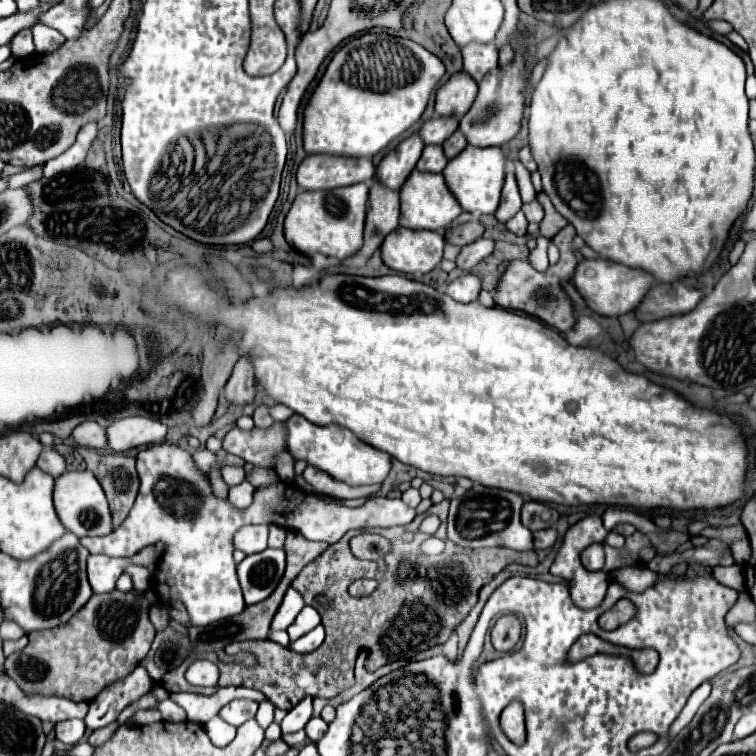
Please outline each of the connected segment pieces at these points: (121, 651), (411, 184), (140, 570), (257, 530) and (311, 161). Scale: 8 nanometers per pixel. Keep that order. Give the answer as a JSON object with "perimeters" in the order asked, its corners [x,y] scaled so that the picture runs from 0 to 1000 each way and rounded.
{"perimeters":[[[[202,780],[192,788],[179,788],[176,783],[160,786],[157,794],[144,794],[144,786],[123,786],[120,794],[78,831],[62,836],[38,836],[38,852],[28,862],[17,862],[7,873],[7,892],[15,894],[30,910],[30,915],[52,915],[57,921],[83,921],[99,929],[120,929],[139,907],[171,894],[179,881],[194,868],[200,849],[205,844],[205,831],[197,820],[197,804],[205,796]]],[[[546,225],[544,233],[538,235],[538,243],[533,243],[533,249],[528,251],[528,257],[530,257],[528,296],[544,304],[586,304],[610,283],[610,275],[604,265],[597,259],[594,249],[589,246],[583,230]]],[[[171,749],[165,757],[171,757],[171,759],[176,759],[176,775],[179,775],[179,780],[192,780],[192,778],[197,778],[197,754],[194,751],[189,751],[189,749]]],[[[343,693],[343,696],[321,696],[311,704],[308,709],[308,722],[324,733],[340,733],[353,725],[353,706],[356,696]]],[[[409,204],[396,217],[393,241],[401,251],[440,251],[472,241],[491,241],[496,220],[488,209],[470,212],[462,206]]]]}

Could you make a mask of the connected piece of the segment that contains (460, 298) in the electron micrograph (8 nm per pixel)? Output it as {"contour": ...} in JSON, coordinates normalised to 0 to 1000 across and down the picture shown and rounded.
{"contour":[[[618,360],[618,362],[607,365],[604,370],[599,370],[589,381],[589,386],[597,394],[602,394],[604,399],[626,399],[626,397],[631,397],[631,392],[636,386],[636,368],[623,362],[623,360]]]}

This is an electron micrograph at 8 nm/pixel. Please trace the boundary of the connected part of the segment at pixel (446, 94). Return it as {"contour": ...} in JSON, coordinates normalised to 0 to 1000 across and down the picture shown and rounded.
{"contour":[[[618,95],[599,98],[575,127],[575,151],[581,153],[612,153],[631,127],[631,111]]]}

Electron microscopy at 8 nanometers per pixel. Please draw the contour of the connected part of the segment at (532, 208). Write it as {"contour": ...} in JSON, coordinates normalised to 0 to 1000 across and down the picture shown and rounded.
{"contour":[[[710,262],[702,265],[702,267],[697,267],[697,270],[692,270],[689,278],[692,278],[692,283],[697,286],[700,294],[710,294],[710,296],[713,296],[713,294],[718,291],[718,286],[721,286],[721,283],[718,283],[718,272],[716,272],[716,267],[713,267]]]}

